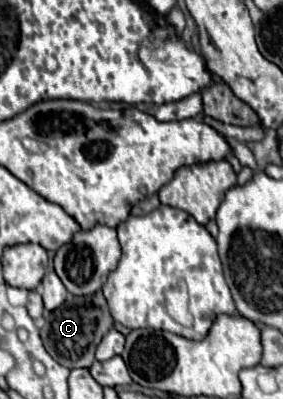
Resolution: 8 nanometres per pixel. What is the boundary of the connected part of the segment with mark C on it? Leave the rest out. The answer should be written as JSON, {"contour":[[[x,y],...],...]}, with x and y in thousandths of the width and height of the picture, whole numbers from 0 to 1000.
{"contour":[[[357,729],[329,739],[237,739],[237,754],[194,779],[159,779],[159,815],[145,825],[145,850],[166,885],[223,920],[322,920],[336,905],[336,875],[364,840],[399,820],[399,794],[385,784],[378,754]]]}

